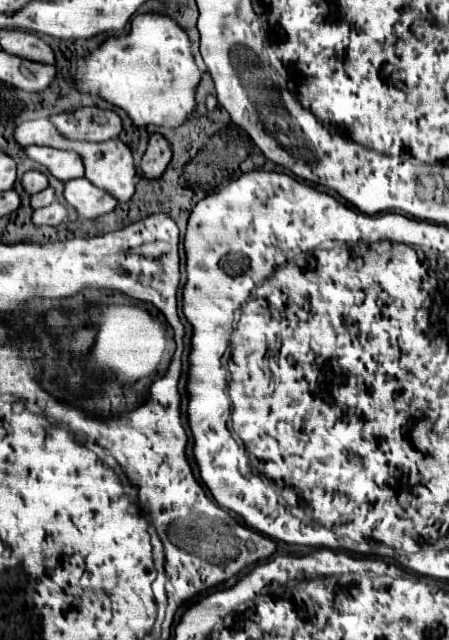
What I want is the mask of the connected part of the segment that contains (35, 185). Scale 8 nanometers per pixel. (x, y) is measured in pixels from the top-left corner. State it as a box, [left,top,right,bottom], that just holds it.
[22,170,50,194]

